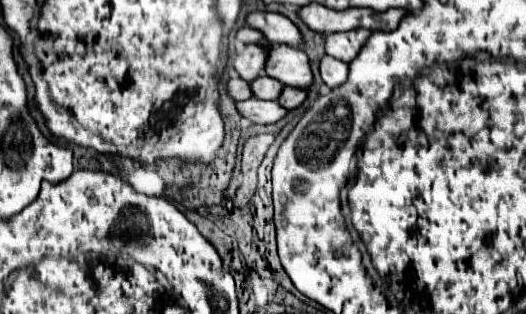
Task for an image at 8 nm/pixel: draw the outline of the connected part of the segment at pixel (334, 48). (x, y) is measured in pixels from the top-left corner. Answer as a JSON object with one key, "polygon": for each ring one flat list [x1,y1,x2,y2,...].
{"polygon":[[353,29,345,33,331,33,325,37,325,53,339,61,353,61,363,43,369,39,369,29]]}

